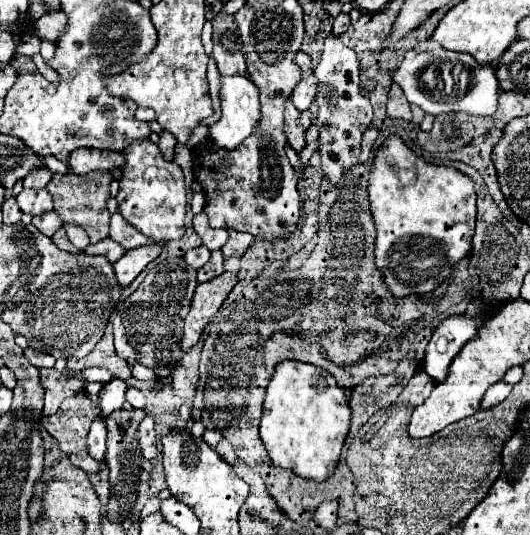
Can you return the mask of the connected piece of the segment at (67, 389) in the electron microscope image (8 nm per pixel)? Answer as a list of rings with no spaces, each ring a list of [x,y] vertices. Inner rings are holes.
[[[40,370],[40,380],[44,386],[44,416],[52,416],[56,414],[56,410],[60,408],[60,402],[72,394],[76,394],[78,390],[84,390],[86,382],[82,378],[64,378],[64,374],[52,370]]]

